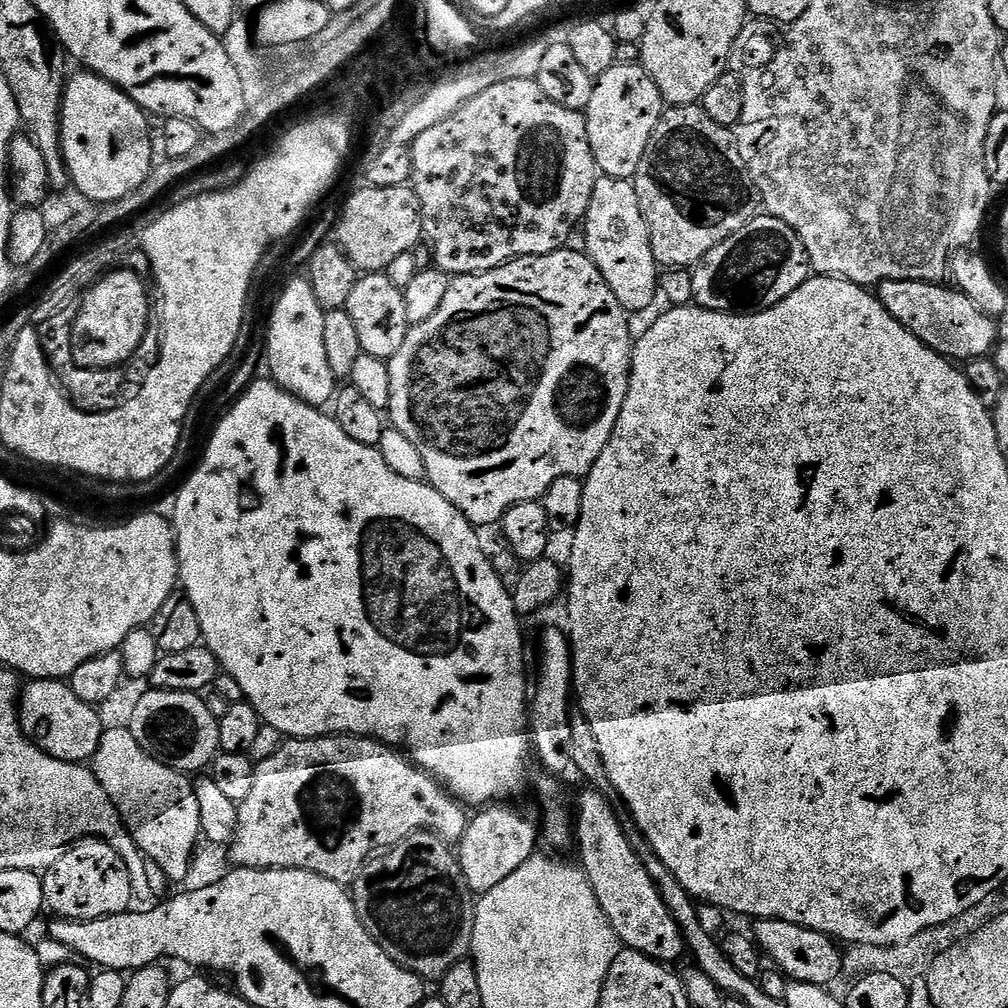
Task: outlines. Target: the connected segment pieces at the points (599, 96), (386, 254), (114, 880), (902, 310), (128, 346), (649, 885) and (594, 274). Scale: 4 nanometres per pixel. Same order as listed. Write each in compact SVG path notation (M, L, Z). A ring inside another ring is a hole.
M639 63L616 64L606 70L606 74L595 77L595 81L590 106L582 114L594 162L603 175L632 180L642 162L642 154L646 154L654 126L658 126L660 115L665 110L666 101L660 96L658 86L654 86L654 78L650 78Z
M363 186L344 204L334 229L348 261L361 273L384 272L401 254L413 251L424 236L424 219L420 213L420 200L411 187L374 188Z
M89 838L79 840L77 844L68 847L66 854L54 862L42 876L44 882L44 902L47 911L51 911L55 917L62 920L93 920L94 918L106 918L119 912L129 911L132 907L132 887L130 886L130 870L126 868L126 862L114 846L110 846L104 840Z
M888 280L879 285L878 299L897 322L939 356L946 356L953 362L967 362L979 356L988 356L998 343L997 321L982 314L982 310L978 310L978 306L974 306L974 302L970 302L970 298L966 298L955 287L944 287L943 283Z
M118 268L94 282L80 300L80 311L72 326L73 360L82 369L112 370L132 357L144 340L150 318L148 292L143 277L131 269Z
M591 786L585 789L580 796L580 813L577 811L574 816L574 840L577 845L580 843L579 863L598 898L598 906L602 906L610 926L616 931L617 941L624 948L646 954L651 960L672 962L668 960L685 955L684 936L678 922L641 862L637 845L628 841L615 806L605 793Z
M565 247L541 256L523 256L489 272L453 276L449 279L442 306L426 322L409 327L402 350L388 361L390 402L386 409L387 419L391 427L402 430L402 434L418 446L418 454L422 454L422 460L426 462L427 483L436 488L442 498L449 500L474 526L499 525L514 506L543 498L558 478L587 476L598 462L602 450L606 450L606 442L610 442L610 434L614 434L614 426L622 414L632 377L634 332L632 336L628 320L629 313L624 311L618 298L614 298L614 290L606 286L606 278L602 278L598 266L594 266L587 254L571 252Z

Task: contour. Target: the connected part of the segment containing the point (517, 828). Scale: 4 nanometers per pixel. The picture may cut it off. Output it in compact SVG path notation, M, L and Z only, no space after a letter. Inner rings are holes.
M496 802L491 806L479 809L477 816L468 821L466 830L458 842L458 859L460 869L466 878L468 888L474 894L483 894L494 890L498 882L510 878L522 862L537 855L536 836L538 840L538 824L528 816L523 816L508 802Z

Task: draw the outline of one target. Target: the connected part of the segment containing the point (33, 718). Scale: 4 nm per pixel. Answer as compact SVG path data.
M28 680L23 687L18 705L20 724L26 735L50 758L58 758L67 764L84 764L95 757L106 723L99 716L97 705L82 702L74 694L71 683L63 680Z

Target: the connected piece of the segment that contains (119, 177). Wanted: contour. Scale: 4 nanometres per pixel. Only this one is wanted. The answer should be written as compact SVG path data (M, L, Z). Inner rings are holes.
M80 70L77 73L77 76L73 80L71 77L65 83L64 108L60 111L60 137L62 138L62 146L64 147L64 158L68 161L68 168L72 172L72 183L76 190L80 191L86 198L92 200L97 206L112 204L117 200L126 198L132 192L137 192L153 170L152 140L148 137L148 134L150 135L150 117L147 112L144 112L138 106L138 102L134 102L118 86L106 82L101 76L95 76L93 72L87 70Z

